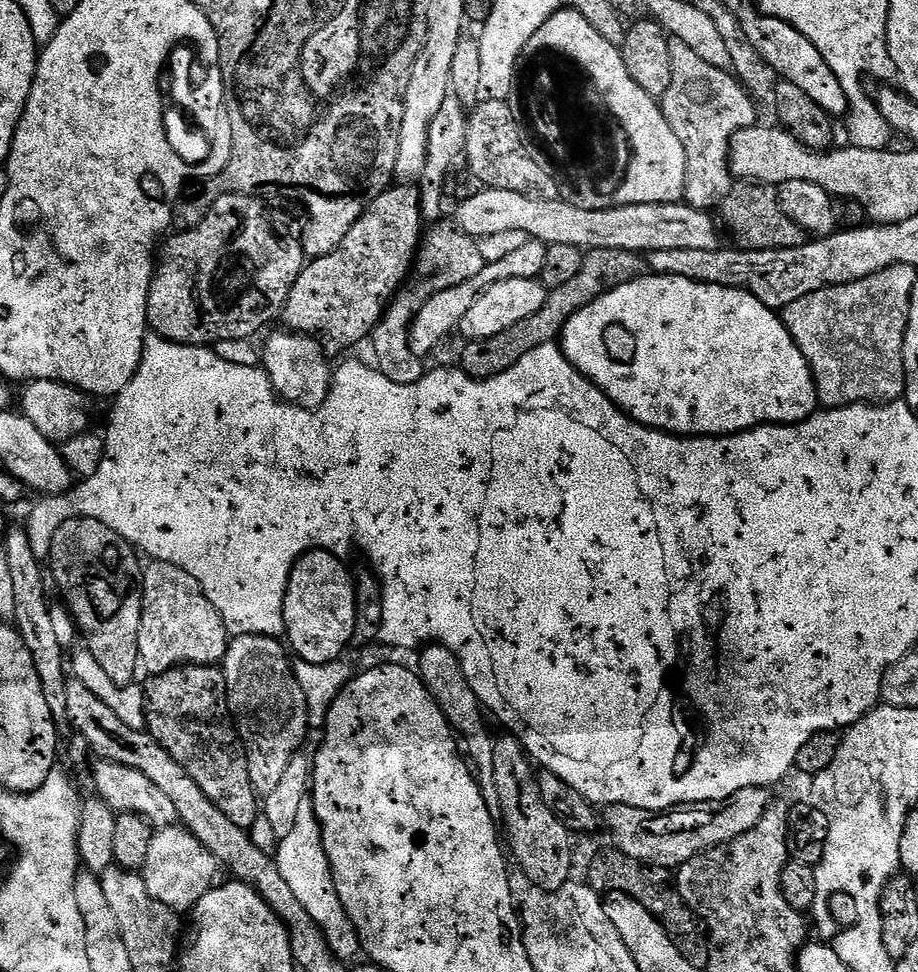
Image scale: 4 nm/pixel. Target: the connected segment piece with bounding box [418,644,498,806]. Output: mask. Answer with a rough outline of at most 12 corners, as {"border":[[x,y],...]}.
{"border":[[440,644],[420,679],[444,711],[490,806],[498,805],[494,736],[460,659]]}

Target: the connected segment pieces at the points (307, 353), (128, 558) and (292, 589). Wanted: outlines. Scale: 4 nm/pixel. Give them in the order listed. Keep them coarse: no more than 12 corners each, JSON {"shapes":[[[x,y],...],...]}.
{"shapes":[[[279,330],[262,348],[277,393],[320,408],[334,368],[320,341]],[[108,524],[58,526],[50,576],[87,651],[131,685],[141,557]],[[334,552],[294,566],[282,615],[308,666],[352,644],[356,582]]]}

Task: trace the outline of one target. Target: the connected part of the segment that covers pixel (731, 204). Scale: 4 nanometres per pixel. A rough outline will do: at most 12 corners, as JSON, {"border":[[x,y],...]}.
{"border":[[733,183],[718,209],[739,247],[797,248],[809,232],[791,220],[776,188]]}

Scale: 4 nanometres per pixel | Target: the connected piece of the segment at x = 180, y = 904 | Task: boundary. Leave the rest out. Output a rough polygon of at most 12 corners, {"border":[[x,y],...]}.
{"border":[[187,828],[153,835],[142,875],[178,914],[217,883],[214,854]]}

